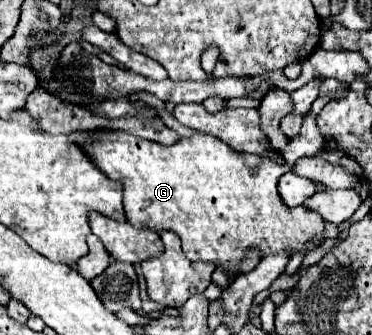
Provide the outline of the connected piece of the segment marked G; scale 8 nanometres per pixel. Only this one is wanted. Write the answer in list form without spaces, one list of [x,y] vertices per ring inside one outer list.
[[[111,129],[97,131],[93,137],[95,141],[83,143],[83,149],[107,177],[125,183],[127,221],[133,227],[147,227],[157,233],[175,231],[189,261],[213,263],[227,277],[235,277],[247,247],[259,249],[261,259],[281,251],[291,257],[293,253],[307,253],[311,245],[321,245],[325,239],[321,215],[305,207],[289,209],[281,201],[277,179],[289,169],[267,157],[257,171],[251,171],[237,151],[203,133],[183,137],[171,147]]]

